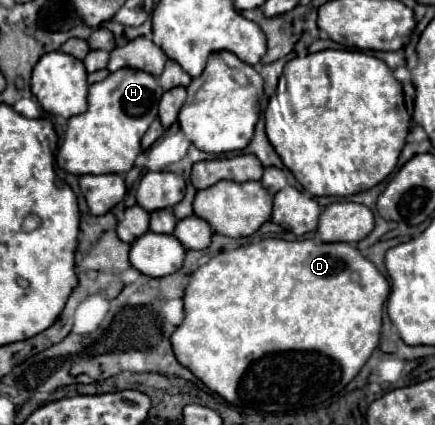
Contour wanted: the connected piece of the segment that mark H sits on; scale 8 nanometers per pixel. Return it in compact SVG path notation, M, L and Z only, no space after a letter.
M129 68L117 70L105 80L89 86L89 108L69 118L65 140L57 152L57 166L77 176L129 172L141 152L143 134L157 118L161 96L163 90L153 74Z

